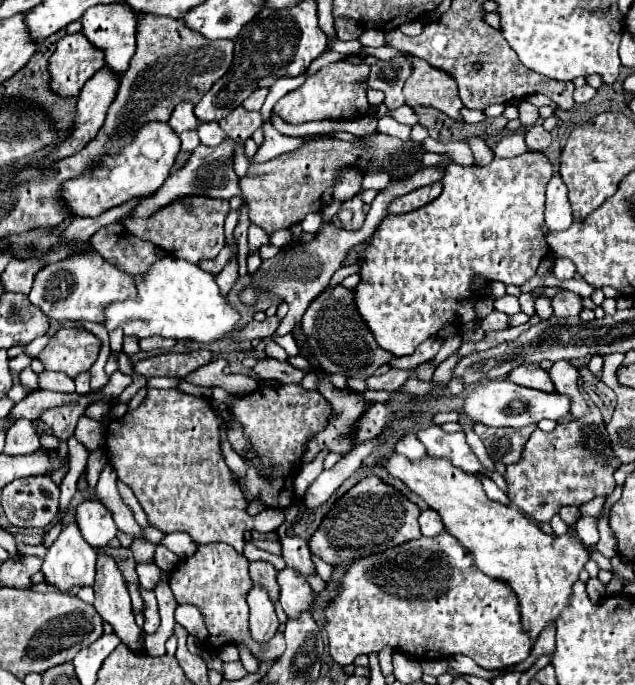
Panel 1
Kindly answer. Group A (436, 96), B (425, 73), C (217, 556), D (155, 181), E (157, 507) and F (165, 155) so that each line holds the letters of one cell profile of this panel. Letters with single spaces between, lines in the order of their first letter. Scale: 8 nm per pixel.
A B
C
D F
E

